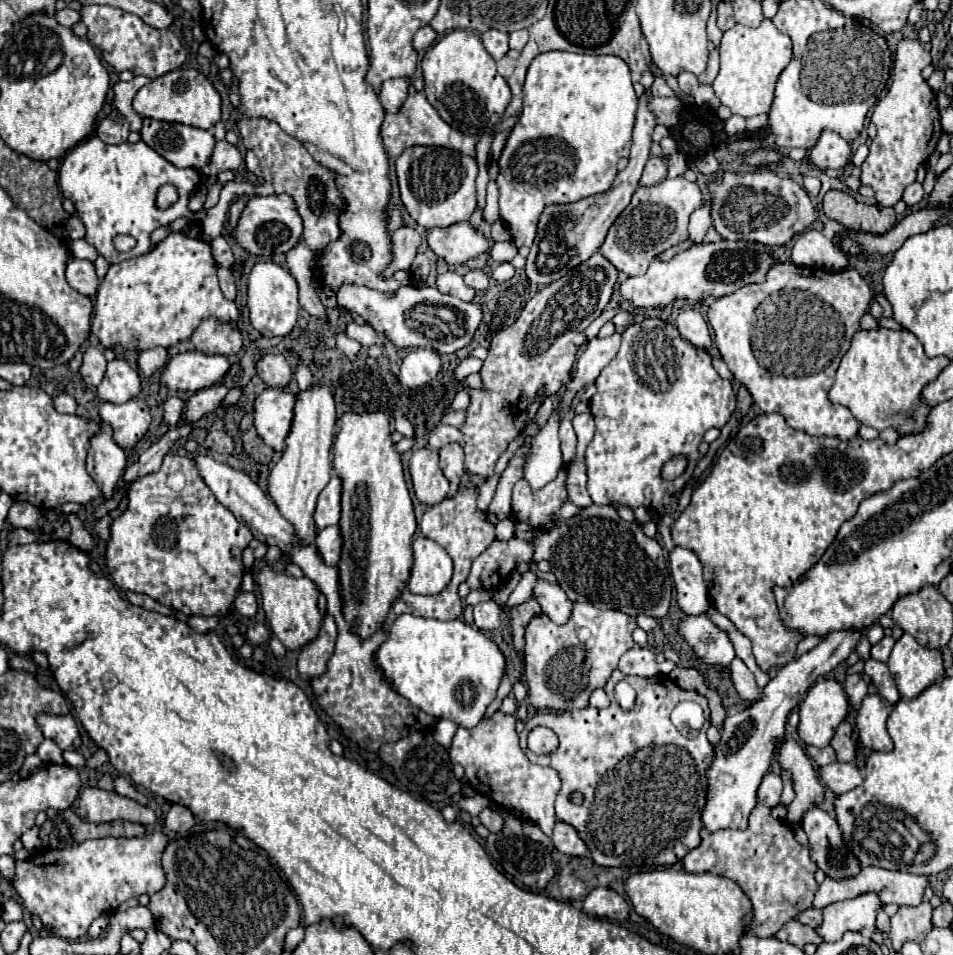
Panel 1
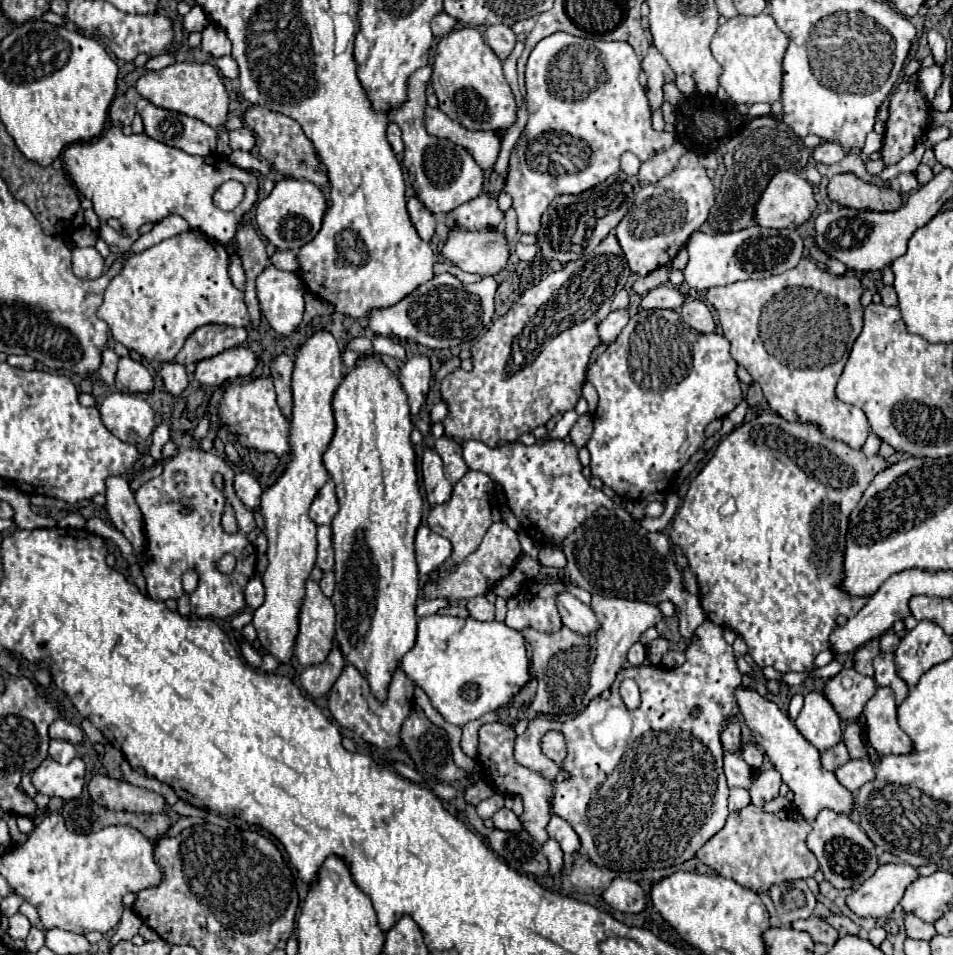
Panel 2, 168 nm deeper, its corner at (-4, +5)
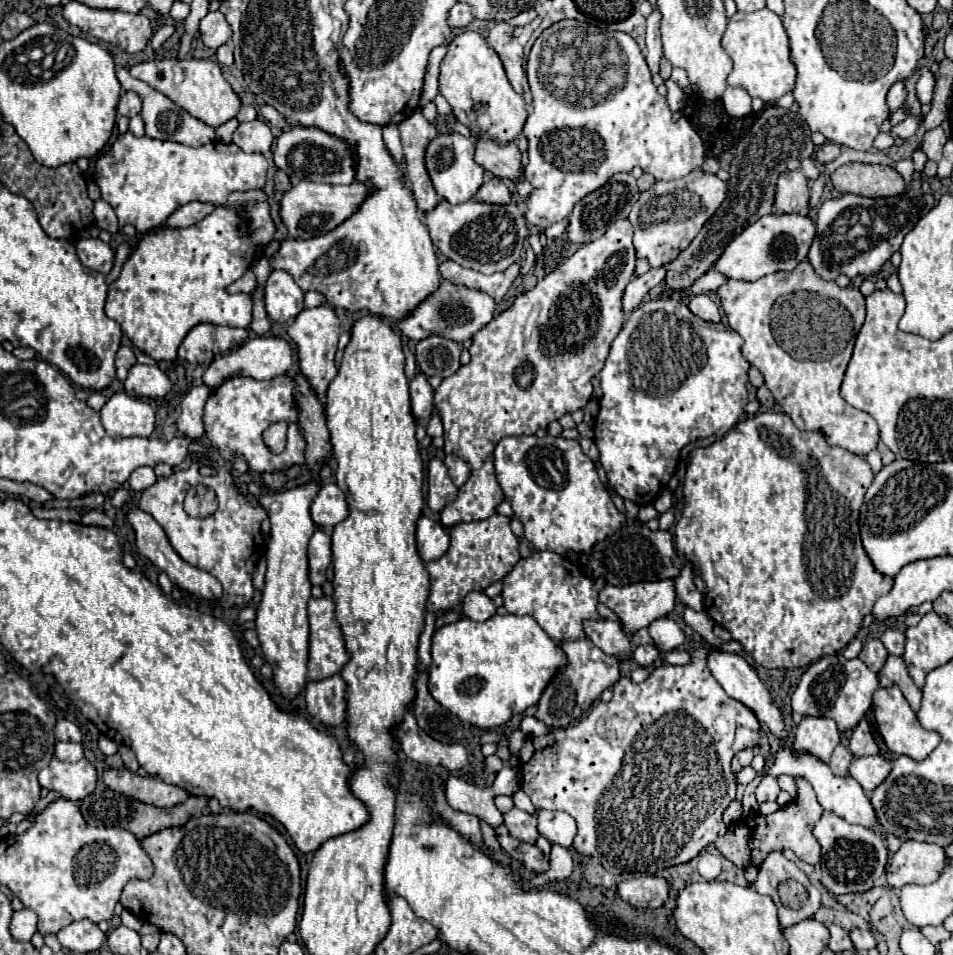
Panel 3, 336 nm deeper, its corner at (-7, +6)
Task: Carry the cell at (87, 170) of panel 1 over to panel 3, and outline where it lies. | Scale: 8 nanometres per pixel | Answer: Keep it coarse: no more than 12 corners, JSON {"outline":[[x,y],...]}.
{"outline":[[131,131],[95,161],[119,229],[263,189],[267,161]]}

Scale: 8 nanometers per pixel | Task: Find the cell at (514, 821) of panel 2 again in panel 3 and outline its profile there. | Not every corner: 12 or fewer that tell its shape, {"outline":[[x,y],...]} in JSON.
{"outline":[[513,807],[503,813],[509,835],[535,843],[537,819]]}

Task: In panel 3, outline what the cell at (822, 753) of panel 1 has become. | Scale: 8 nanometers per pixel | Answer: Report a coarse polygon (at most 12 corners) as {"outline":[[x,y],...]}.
{"outline":[[837,745],[829,767],[835,775],[847,775],[853,753]]}

